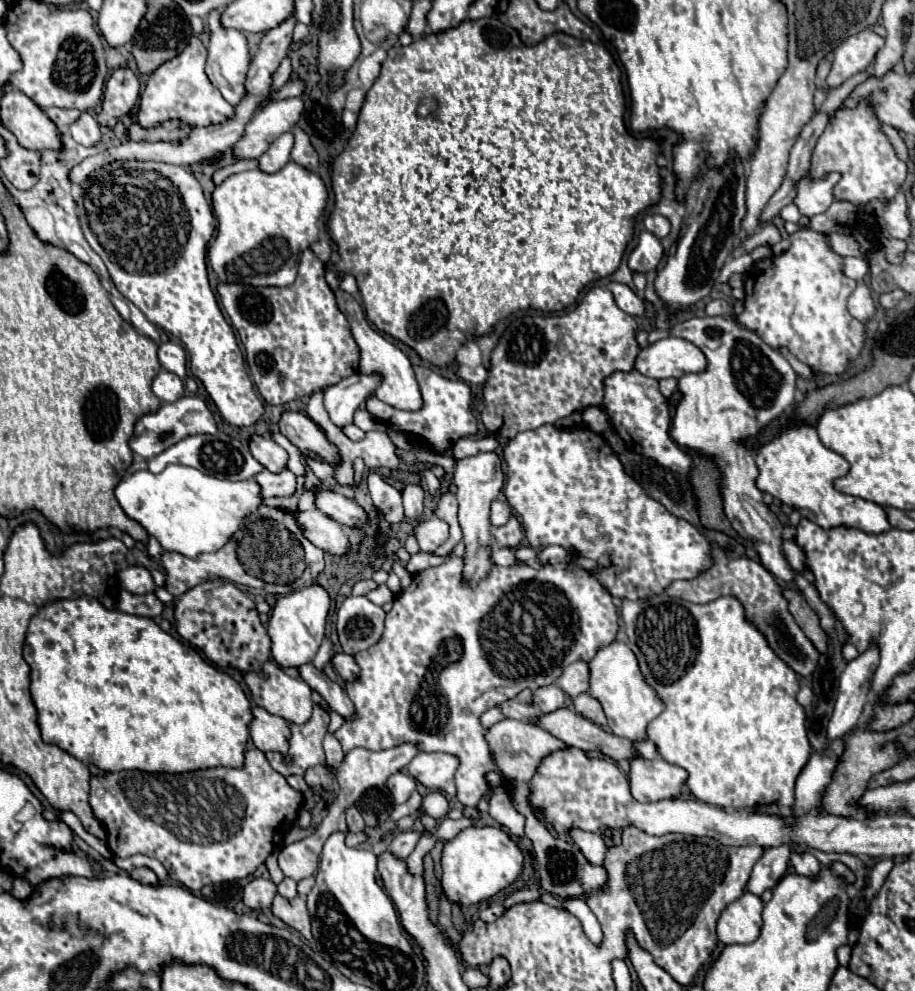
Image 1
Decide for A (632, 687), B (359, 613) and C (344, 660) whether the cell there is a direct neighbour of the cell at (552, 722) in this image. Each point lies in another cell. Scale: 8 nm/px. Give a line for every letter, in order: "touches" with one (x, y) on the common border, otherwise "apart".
A: touches (619, 735)
B: apart
C: apart

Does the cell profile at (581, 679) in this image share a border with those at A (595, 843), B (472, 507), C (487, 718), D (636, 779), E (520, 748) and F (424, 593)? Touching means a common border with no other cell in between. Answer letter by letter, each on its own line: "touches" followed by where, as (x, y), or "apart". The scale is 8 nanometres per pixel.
A: apart
B: apart
C: apart
D: apart
E: apart
F: touches (568, 665)

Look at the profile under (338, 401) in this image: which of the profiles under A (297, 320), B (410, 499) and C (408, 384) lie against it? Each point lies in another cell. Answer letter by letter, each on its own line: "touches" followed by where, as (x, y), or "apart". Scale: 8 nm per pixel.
A: touches (341, 379)
B: apart
C: touches (372, 373)

